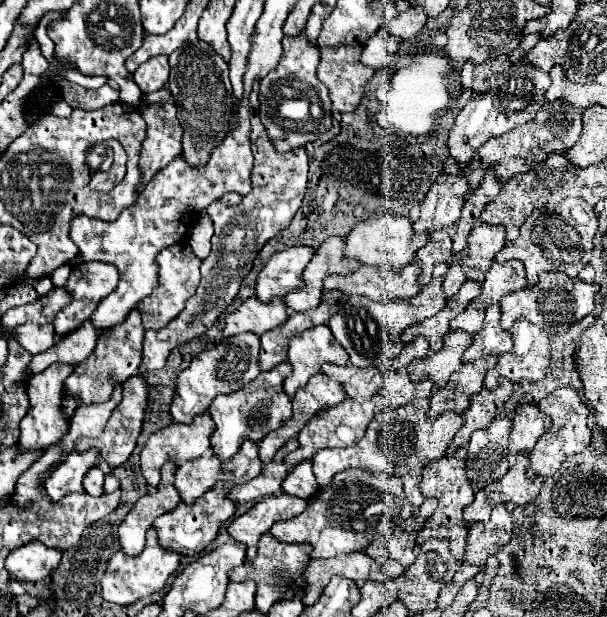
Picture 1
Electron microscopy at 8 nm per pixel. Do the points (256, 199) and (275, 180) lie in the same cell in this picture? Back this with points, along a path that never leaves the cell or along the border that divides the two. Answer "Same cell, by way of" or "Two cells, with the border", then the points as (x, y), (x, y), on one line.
Same cell, by way of (261, 195)

